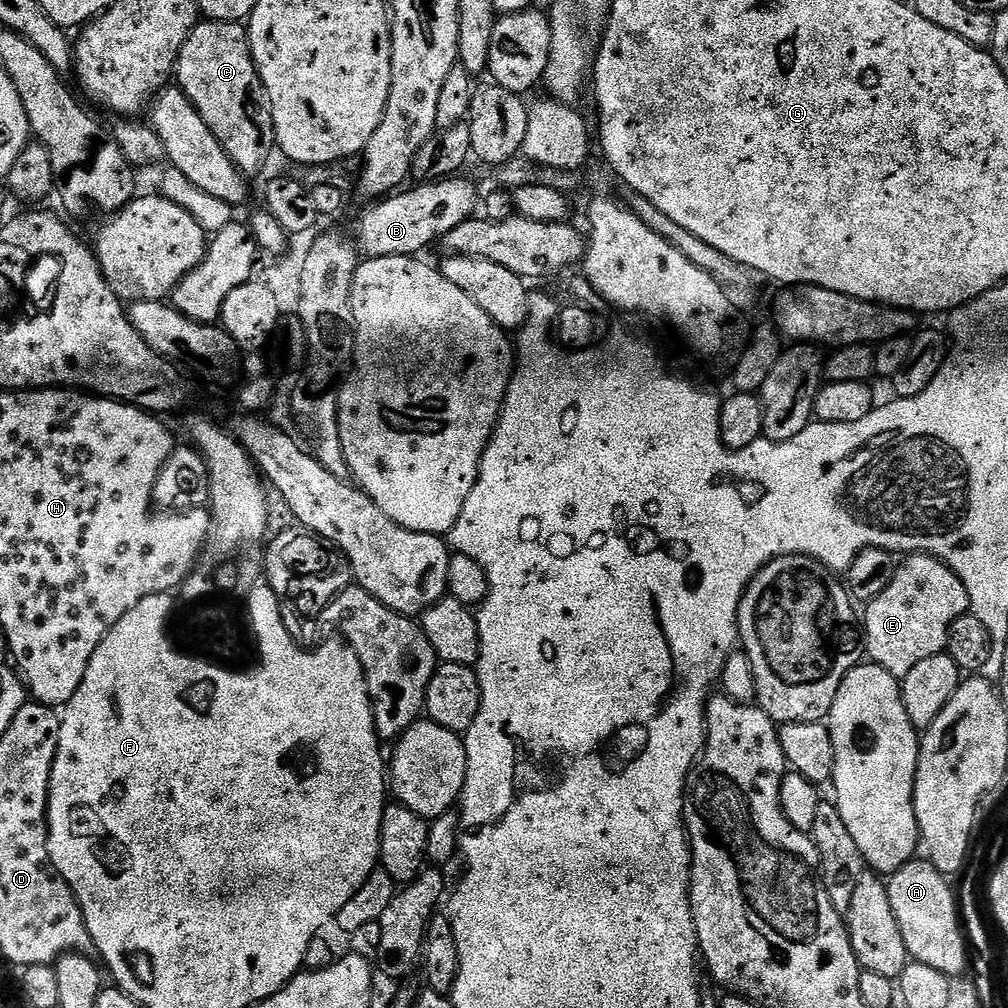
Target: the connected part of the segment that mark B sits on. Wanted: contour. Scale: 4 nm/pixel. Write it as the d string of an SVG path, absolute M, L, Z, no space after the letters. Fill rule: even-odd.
M445 178L435 182L424 182L420 188L409 192L397 191L381 199L364 216L364 225L360 228L358 248L365 257L374 256L416 256L423 248L435 245L454 226L473 219L478 212L476 188L468 180Z

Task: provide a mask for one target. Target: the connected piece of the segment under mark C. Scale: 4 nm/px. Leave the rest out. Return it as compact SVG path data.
M243 23L197 24L182 46L174 76L236 167L245 174L262 171L276 148L276 131L264 83L252 61L247 27Z

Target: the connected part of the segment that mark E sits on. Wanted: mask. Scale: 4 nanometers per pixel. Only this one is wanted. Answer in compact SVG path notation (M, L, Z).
M923 554L905 555L899 561L890 586L878 594L878 598L867 601L865 608L868 609L862 612L862 644L867 659L897 678L910 674L910 670L925 658L941 655L947 649L952 623L969 611L966 586L962 586L958 574L954 574L954 570L947 568L936 556Z

